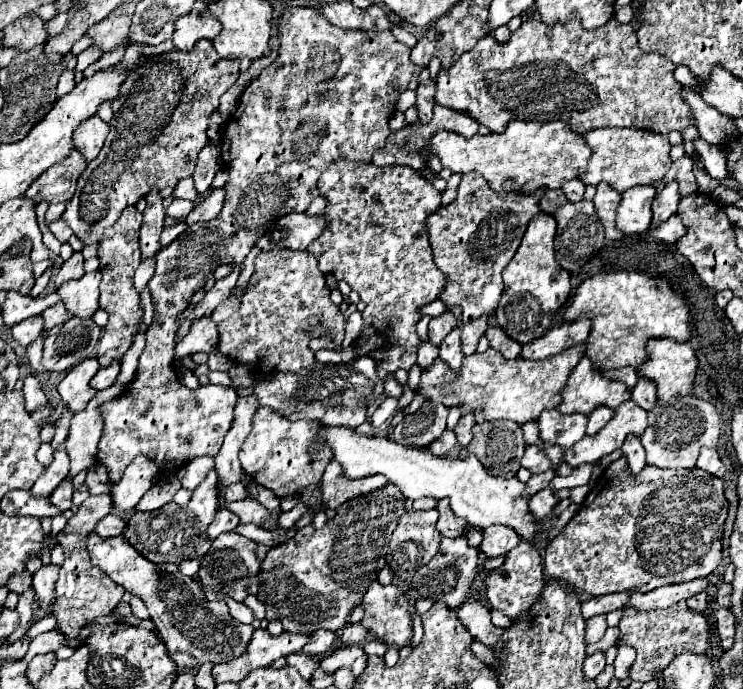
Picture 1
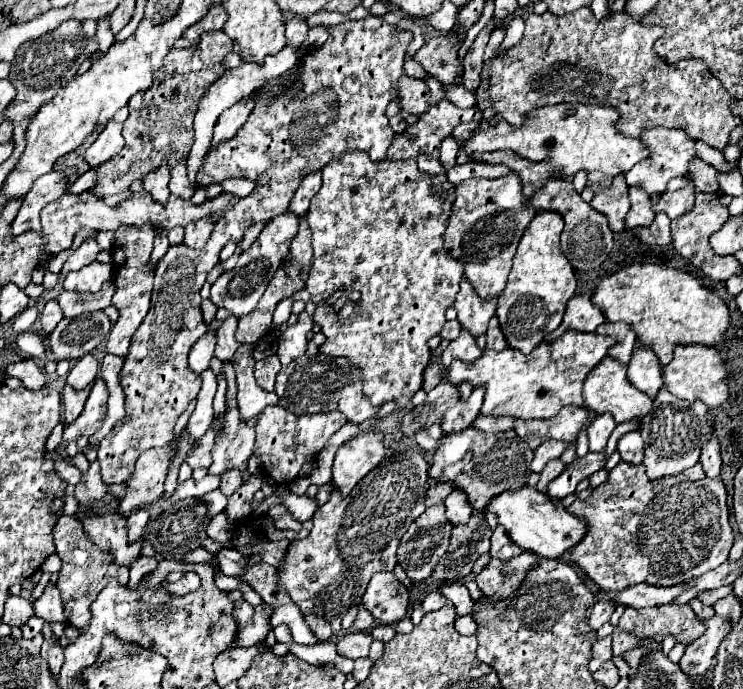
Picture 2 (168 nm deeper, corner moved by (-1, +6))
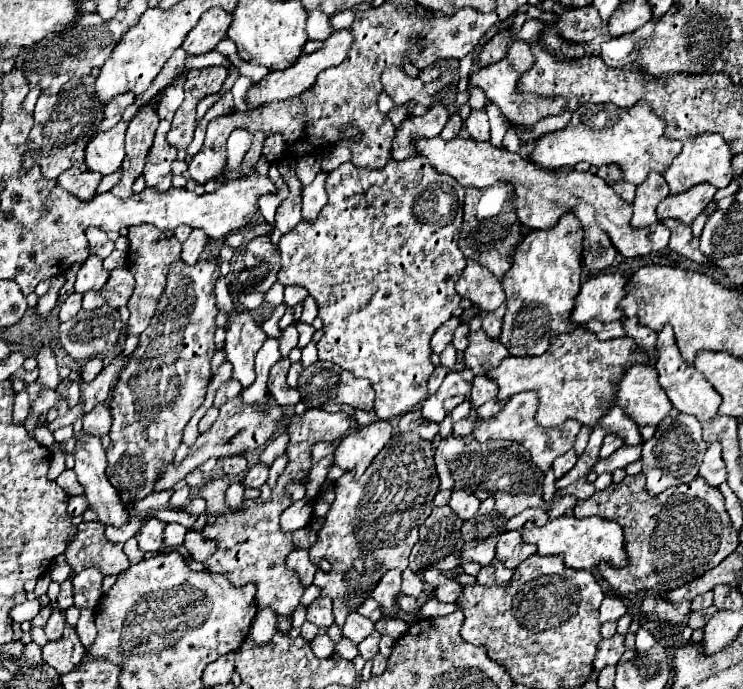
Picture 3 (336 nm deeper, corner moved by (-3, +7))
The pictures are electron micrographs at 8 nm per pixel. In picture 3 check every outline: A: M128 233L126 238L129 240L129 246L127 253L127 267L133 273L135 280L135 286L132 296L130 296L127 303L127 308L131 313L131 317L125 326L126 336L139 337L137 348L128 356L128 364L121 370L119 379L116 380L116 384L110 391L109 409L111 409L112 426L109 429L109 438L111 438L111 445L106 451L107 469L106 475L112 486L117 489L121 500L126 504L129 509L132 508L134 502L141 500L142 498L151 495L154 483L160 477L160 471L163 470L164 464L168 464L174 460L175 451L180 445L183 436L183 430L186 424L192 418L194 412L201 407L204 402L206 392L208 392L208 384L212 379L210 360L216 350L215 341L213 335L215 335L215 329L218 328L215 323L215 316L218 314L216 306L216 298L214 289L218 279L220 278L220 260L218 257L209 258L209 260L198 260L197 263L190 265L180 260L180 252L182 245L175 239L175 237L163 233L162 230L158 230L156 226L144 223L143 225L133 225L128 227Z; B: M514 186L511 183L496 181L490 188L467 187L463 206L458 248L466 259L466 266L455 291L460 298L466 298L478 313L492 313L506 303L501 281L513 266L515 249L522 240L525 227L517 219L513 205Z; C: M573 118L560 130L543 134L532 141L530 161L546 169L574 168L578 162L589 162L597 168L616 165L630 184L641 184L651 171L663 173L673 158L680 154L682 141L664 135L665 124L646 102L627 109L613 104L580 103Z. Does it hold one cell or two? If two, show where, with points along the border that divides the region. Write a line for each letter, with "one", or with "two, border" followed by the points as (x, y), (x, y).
A: two, border (179, 259), (177, 258), (167, 267), (164, 288), (156, 301), (147, 326), (139, 336)
B: two, border (466, 259), (473, 259), (486, 267), (500, 281)
C: one

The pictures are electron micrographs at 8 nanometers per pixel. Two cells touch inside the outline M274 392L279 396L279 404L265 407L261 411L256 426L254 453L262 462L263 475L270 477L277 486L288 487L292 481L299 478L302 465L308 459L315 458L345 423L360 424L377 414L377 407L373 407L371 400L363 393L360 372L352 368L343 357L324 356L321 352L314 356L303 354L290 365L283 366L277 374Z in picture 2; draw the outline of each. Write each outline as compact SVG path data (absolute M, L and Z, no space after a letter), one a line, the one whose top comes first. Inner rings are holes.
M321 352L314 356L303 354L290 365L283 366L277 374L274 392L279 396L280 407L295 415L339 411L347 422L360 424L377 414L377 407L373 407L363 393L360 372L343 357L324 356Z
M280 405L265 407L261 411L256 426L254 453L260 458L263 475L270 477L276 485L288 487L292 481L300 477L302 465L308 459L315 458L321 448L338 433L347 422L339 411L319 414L295 415Z

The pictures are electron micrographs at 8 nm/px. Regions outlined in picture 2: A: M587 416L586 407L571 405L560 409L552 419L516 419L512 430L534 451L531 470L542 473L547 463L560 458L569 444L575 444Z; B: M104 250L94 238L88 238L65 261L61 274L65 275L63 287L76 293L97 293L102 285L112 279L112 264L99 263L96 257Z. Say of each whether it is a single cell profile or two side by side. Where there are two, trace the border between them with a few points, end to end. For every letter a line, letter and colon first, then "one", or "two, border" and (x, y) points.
A: two, border (568, 444), (562, 440), (548, 439), (534, 451)
B: two, border (95, 260), (77, 270), (70, 271), (65, 276)

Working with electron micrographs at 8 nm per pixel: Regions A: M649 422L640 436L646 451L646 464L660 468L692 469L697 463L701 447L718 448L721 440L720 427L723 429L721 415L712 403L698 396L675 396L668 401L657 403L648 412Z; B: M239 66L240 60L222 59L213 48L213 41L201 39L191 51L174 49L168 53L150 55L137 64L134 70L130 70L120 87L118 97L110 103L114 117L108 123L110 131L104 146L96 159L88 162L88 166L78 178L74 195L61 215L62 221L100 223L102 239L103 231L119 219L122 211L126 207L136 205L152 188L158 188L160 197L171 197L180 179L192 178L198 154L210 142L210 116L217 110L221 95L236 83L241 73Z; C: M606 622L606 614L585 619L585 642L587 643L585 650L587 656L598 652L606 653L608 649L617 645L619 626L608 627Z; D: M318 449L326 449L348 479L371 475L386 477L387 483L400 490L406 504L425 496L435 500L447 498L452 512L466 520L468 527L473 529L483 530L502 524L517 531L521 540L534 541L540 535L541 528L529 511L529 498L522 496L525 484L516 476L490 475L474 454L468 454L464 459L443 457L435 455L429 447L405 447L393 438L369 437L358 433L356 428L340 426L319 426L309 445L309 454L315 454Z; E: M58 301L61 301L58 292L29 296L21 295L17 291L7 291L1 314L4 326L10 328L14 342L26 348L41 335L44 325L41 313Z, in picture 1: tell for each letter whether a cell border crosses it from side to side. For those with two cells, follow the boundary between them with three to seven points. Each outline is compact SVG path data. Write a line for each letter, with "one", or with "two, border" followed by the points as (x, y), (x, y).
A: one
B: one
C: two, border (608, 627), (599, 640), (587, 644)
D: one
E: two, border (40, 315), (30, 316), (9, 327)

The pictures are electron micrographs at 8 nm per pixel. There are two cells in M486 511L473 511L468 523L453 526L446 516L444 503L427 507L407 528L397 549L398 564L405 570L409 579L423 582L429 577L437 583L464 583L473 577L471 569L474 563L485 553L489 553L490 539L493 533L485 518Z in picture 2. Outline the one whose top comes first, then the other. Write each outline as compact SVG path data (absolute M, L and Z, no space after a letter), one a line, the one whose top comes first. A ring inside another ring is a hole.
M444 503L427 507L425 512L409 525L407 532L401 538L397 557L399 566L405 570L409 579L415 584L428 579L434 572L439 559L447 552L453 527L453 524L447 519Z
M474 510L468 523L453 527L447 552L439 559L430 576L437 585L464 583L473 577L471 569L474 563L490 550L493 530L487 523L485 513Z

